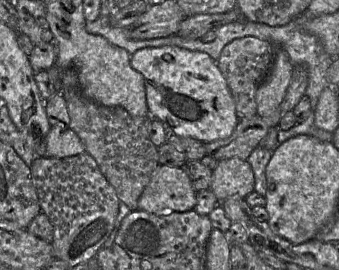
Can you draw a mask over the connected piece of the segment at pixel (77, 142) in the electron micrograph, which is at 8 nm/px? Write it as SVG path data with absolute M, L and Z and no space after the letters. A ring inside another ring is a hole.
M53 125L45 140L45 156L63 158L86 152L78 135L70 128Z

